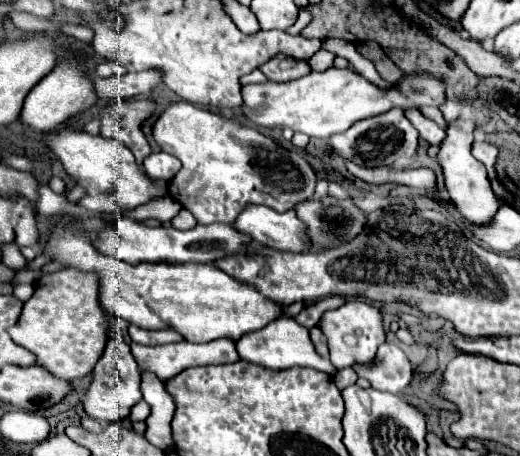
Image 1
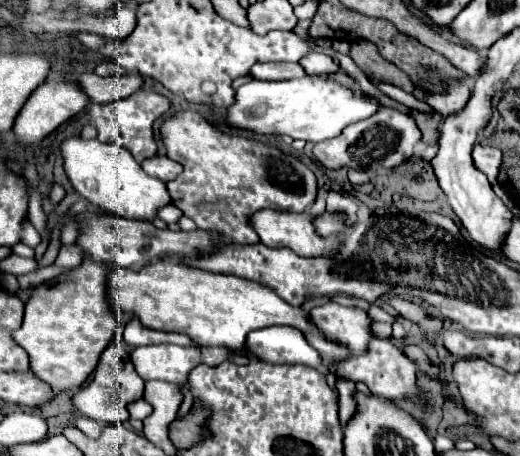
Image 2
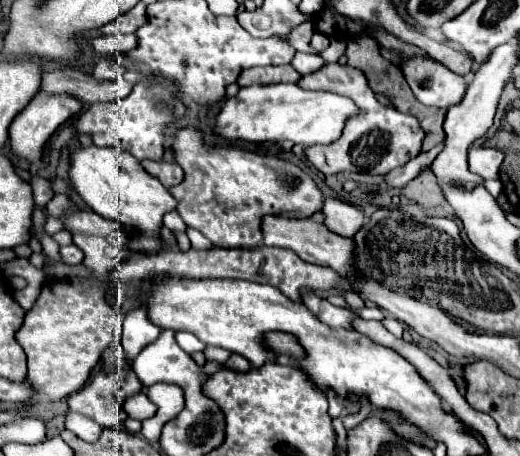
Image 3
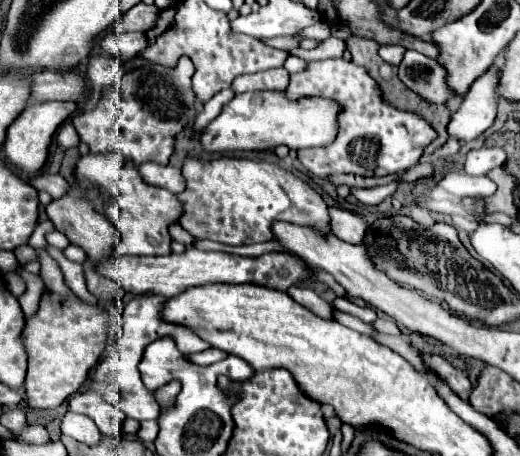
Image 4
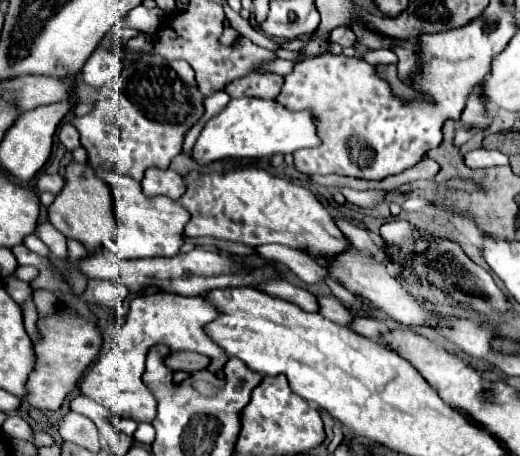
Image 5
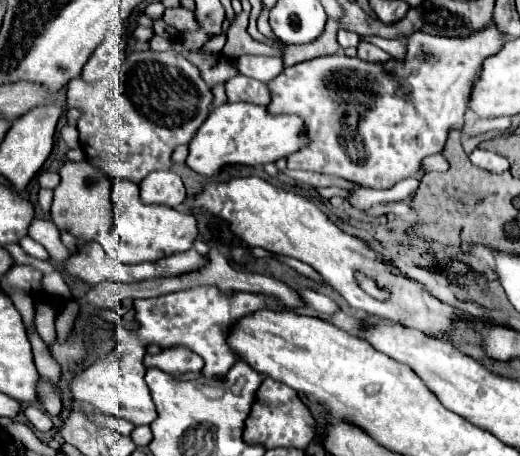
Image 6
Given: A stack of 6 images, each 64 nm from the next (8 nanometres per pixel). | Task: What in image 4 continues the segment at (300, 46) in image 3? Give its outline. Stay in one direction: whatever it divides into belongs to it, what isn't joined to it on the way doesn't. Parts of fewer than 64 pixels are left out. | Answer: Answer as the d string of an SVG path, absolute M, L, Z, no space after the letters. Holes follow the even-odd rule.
M295 34L292 36L275 37L272 39L260 39L260 41L264 42L264 44L268 44L268 46L272 46L273 48L290 50L299 47L300 38Z

